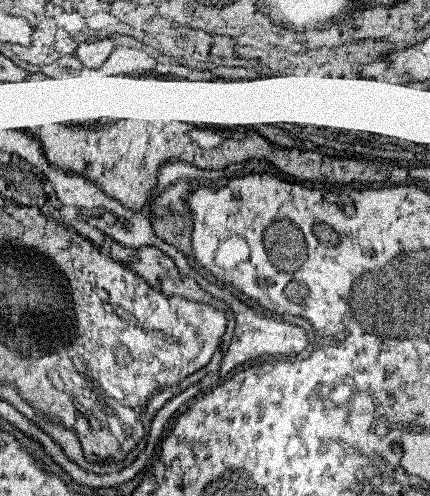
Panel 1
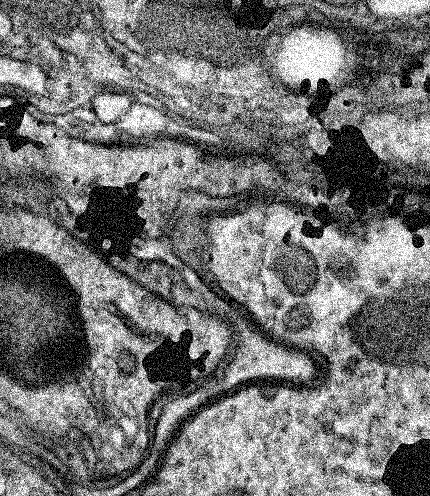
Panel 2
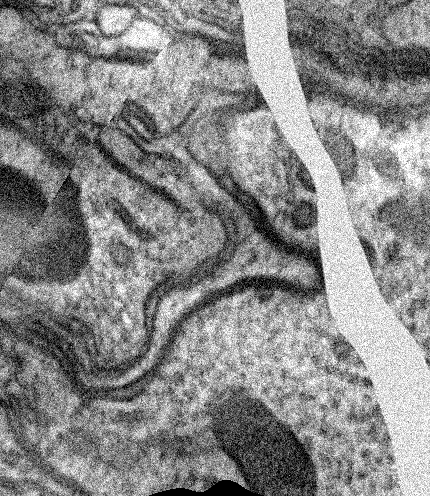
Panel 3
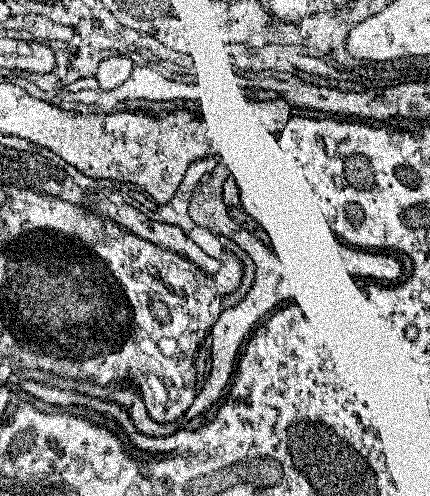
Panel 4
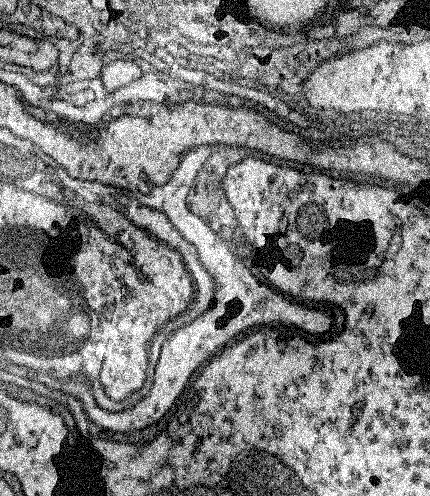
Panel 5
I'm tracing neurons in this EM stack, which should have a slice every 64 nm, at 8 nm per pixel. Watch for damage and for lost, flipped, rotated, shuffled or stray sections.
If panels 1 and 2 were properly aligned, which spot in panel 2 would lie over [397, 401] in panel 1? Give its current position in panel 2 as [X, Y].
[400, 432]

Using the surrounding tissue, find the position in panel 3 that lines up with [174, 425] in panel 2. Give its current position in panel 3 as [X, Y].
[171, 321]

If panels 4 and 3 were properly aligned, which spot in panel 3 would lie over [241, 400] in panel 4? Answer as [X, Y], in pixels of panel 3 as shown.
[175, 376]

